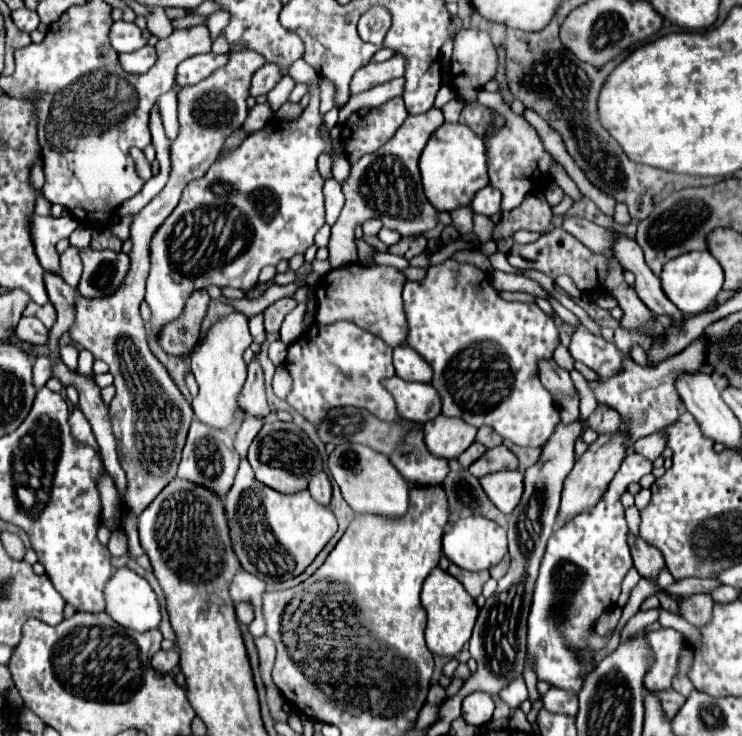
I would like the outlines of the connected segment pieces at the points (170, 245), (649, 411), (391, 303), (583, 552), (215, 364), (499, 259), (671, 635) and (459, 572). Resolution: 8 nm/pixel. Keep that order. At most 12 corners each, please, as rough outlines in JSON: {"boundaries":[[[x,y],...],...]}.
{"boundaries":[[[320,76],[186,186],[152,238],[156,338],[212,284],[252,290],[324,226]],[[704,336],[656,368],[624,356],[590,382],[622,416],[628,444],[676,420],[672,372],[700,370]],[[350,264],[316,288],[316,322],[350,320],[390,346],[406,340],[406,278]],[[620,496],[550,536],[528,616],[538,680],[582,690],[588,640],[632,568]],[[236,312],[192,352],[194,418],[230,430],[246,382],[248,318]],[[499,251],[490,255],[494,270],[522,274],[524,270],[512,267],[507,256]],[[672,628],[646,634],[650,692],[670,690],[686,638]],[[440,558],[440,568],[460,580],[474,598],[490,578],[488,570],[468,572]]]}

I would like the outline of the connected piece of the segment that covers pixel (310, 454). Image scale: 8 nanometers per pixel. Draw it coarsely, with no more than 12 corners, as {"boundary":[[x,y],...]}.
{"boundary":[[266,422],[248,462],[284,494],[304,490],[322,458],[296,424]]}

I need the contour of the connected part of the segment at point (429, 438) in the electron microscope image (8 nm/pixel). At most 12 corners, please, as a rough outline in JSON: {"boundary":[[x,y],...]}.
{"boundary":[[438,416],[424,424],[428,450],[446,460],[476,438],[464,420]]}

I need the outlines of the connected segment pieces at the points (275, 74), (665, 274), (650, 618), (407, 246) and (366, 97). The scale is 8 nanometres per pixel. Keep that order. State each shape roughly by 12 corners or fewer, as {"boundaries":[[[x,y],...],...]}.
{"boundaries":[[[274,64],[258,68],[250,82],[250,96],[268,94],[280,80]],[[710,252],[668,260],[662,290],[684,314],[716,306],[724,272]],[[658,608],[632,616],[621,631],[625,641],[658,620]],[[424,236],[402,238],[388,248],[406,260],[426,250]],[[396,78],[351,97],[339,110],[338,125],[361,108],[376,108],[400,96],[404,80]]]}

